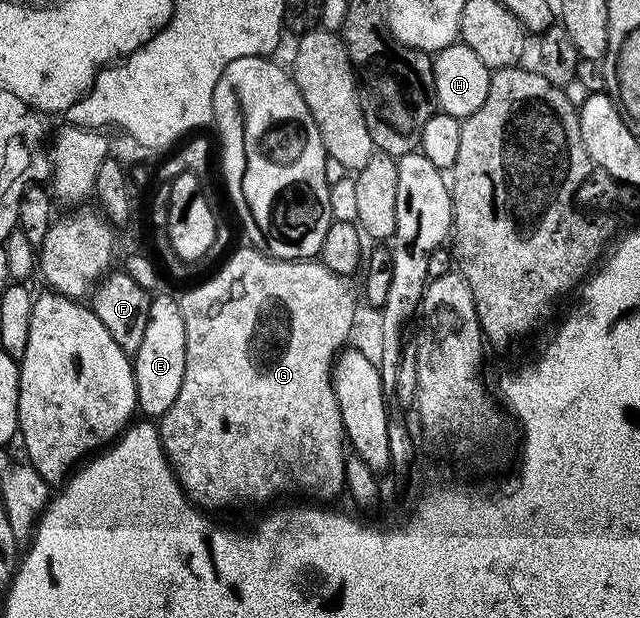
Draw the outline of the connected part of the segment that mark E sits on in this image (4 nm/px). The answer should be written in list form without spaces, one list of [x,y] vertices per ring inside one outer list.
[[[159,293],[152,298],[149,305],[149,322],[145,324],[145,337],[141,340],[141,349],[133,357],[135,369],[135,401],[140,412],[144,411],[151,421],[162,419],[163,414],[177,401],[177,393],[181,393],[181,381],[185,377],[185,317],[181,317],[179,300],[173,294]]]

